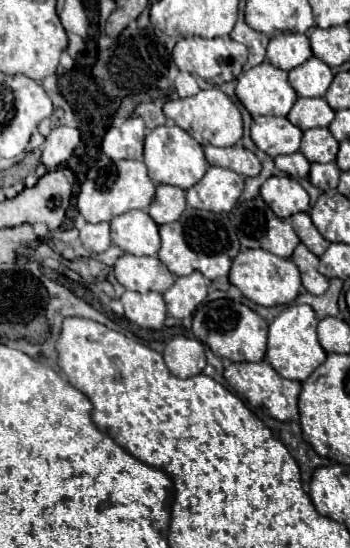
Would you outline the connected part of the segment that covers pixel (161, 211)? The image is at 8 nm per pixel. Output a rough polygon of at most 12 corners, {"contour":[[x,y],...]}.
{"contour":[[157,186],[149,216],[157,224],[179,220],[185,190]]}

